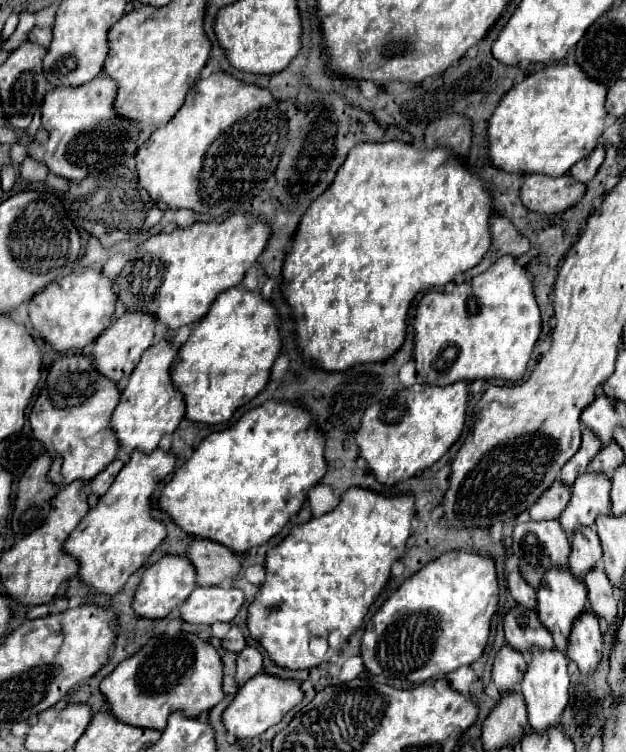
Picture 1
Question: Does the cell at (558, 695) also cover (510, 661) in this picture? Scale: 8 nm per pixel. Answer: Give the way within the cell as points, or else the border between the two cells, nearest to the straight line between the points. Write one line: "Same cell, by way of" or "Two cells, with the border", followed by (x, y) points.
Two cells, with the border (519, 690), (520, 683), (523, 681), (524, 675), (527, 673), (528, 670), (529, 658)

